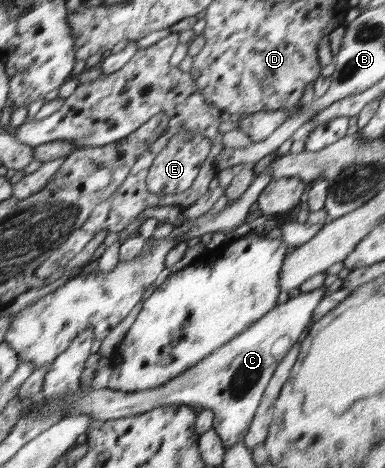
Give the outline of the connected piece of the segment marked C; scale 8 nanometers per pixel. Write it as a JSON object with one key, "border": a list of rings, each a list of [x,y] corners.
{"border":[[[323,286],[283,300],[278,307],[272,308],[271,312],[267,312],[257,323],[241,332],[241,335],[232,339],[230,343],[213,351],[189,371],[161,386],[137,392],[121,392],[107,387],[96,389],[78,397],[69,396],[64,400],[60,410],[64,410],[67,415],[88,412],[92,420],[111,420],[146,413],[162,405],[197,404],[211,409],[214,414],[212,428],[224,443],[226,450],[229,450],[245,438],[278,364],[289,354],[291,348],[294,348],[299,334],[314,316],[325,289]]]}

